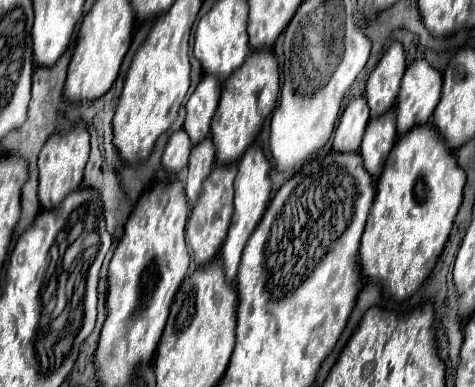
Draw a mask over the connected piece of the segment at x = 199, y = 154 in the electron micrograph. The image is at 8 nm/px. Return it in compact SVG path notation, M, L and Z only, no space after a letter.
M205 137L201 143L197 143L191 149L191 157L189 157L189 173L187 173L187 185L185 185L185 195L189 205L193 205L201 193L201 183L205 181L205 177L211 173L215 165L215 147L211 137Z

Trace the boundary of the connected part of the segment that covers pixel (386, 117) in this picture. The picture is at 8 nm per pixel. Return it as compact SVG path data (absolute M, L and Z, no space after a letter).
M395 107L385 111L381 117L375 117L369 121L363 143L361 143L361 157L365 163L365 169L377 179L383 171L383 163L397 139L395 133Z

